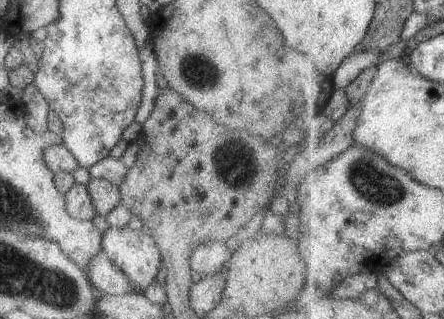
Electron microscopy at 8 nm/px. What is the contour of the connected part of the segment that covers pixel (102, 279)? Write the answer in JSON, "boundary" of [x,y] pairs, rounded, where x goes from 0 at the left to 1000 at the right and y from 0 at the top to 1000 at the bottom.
{"boundary":[[[230,784],[207,806],[207,818],[198,818],[194,868],[223,925],[284,925],[302,915],[275,846],[257,831]]]}

